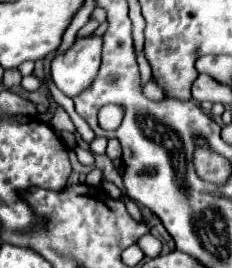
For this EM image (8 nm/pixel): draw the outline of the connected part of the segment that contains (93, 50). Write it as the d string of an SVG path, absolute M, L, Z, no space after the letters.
M76 38L74 46L52 60L52 80L66 96L76 98L92 86L100 70L102 38Z

